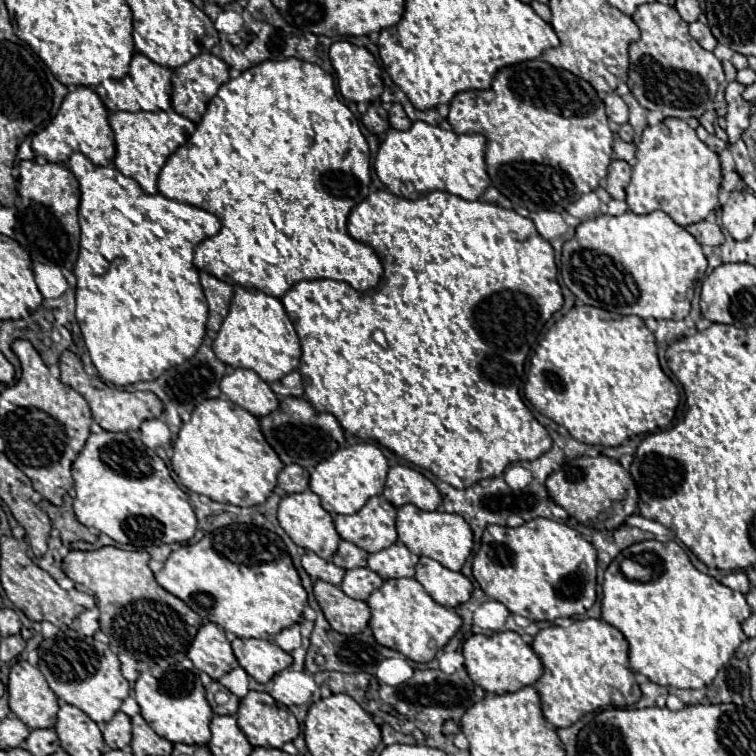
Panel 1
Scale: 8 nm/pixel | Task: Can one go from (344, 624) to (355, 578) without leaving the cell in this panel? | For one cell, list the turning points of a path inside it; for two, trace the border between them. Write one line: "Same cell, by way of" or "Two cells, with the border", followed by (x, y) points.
Two cells, with the border (340, 586), (341, 590), (343, 590), (343, 592), (345, 592), (347, 596), (350, 596), (355, 600), (366, 601)

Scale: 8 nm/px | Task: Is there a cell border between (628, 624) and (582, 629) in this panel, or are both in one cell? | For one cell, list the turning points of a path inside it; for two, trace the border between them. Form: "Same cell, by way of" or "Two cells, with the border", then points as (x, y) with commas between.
Two cells, with the border (600, 619), (621, 631), (629, 645), (629, 668), (636, 673)

